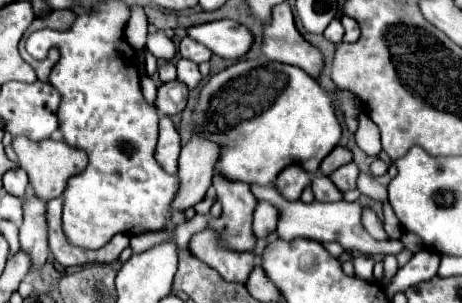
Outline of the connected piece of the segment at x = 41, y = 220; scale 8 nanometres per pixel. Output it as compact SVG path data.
M36 196L26 198L24 204L24 222L20 226L20 248L30 254L32 270L40 268L46 262L48 238L46 238L46 202Z

